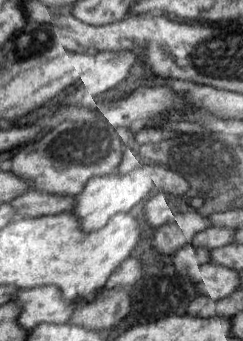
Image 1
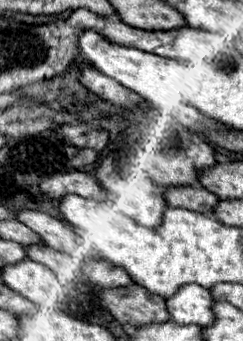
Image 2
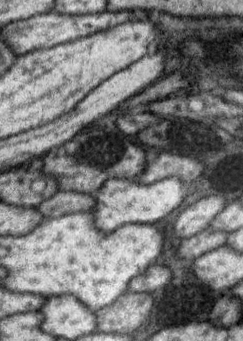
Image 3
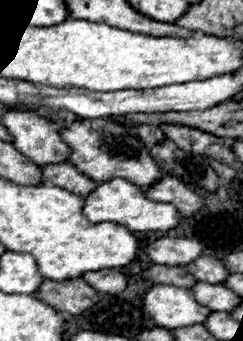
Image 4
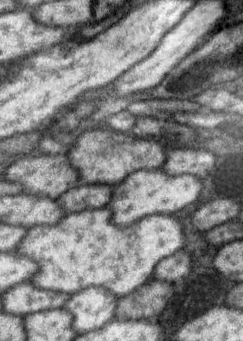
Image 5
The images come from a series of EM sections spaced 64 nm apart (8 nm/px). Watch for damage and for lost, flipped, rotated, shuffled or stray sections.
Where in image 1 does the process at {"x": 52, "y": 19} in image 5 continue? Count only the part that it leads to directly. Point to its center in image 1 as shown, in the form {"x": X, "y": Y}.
{"x": 107, "y": 7}

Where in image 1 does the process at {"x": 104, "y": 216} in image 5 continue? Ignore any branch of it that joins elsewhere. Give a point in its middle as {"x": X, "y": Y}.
{"x": 29, "y": 253}

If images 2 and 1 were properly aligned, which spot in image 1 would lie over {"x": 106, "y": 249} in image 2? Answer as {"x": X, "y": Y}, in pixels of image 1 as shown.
{"x": 135, "y": 242}

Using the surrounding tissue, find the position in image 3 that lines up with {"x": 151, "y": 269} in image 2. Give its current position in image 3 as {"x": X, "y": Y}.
{"x": 102, "y": 281}

